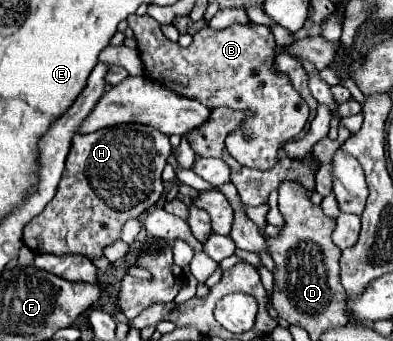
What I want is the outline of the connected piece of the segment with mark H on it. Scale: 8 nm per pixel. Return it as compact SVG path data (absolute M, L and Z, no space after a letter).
M127 123L77 137L55 197L25 225L23 243L33 253L101 259L103 249L119 239L125 221L147 213L161 199L161 171L169 153L169 137L151 125Z

